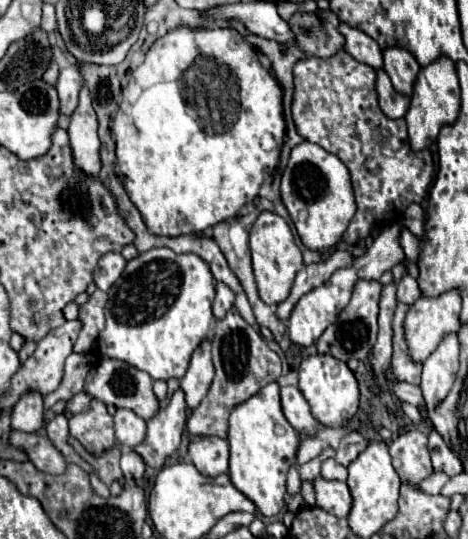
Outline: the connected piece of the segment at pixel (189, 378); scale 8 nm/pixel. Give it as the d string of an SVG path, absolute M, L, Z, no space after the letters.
M205 340L191 356L191 364L187 374L179 380L181 382L181 390L185 394L185 404L187 408L197 408L199 402L205 398L211 380L215 376L213 370L213 362L211 362L211 344L209 340Z

